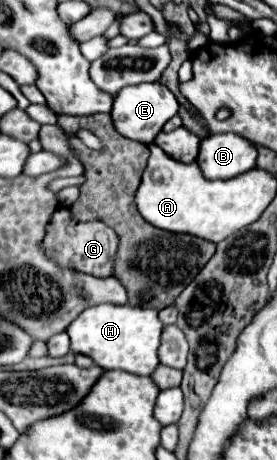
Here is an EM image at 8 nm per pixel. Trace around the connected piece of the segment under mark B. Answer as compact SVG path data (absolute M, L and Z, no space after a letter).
M214 134L202 140L198 166L208 180L226 180L256 166L258 150L248 138L238 134Z

